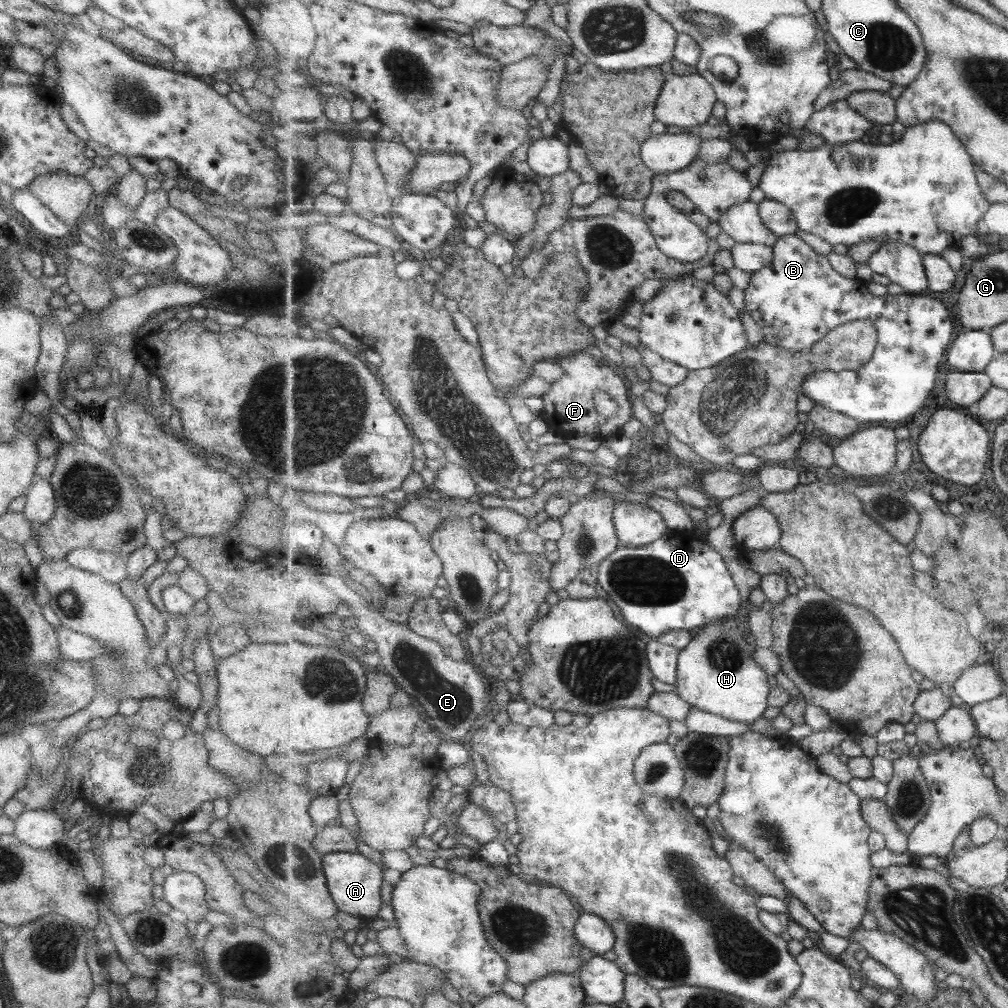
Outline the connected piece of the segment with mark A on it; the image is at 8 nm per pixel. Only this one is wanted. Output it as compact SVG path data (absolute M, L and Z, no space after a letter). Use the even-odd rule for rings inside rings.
M333 851L324 854L324 871L332 897L342 912L360 919L376 918L379 910L383 908L383 900L381 900L381 886L385 882L383 868L385 870L388 866L384 864L381 867L360 853Z

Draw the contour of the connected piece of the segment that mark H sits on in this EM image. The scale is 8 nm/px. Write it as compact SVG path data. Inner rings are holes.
M725 622L699 628L691 643L680 652L675 692L698 710L752 725L763 718L772 693L767 672L757 663L756 648L749 644L741 628L729 627Z

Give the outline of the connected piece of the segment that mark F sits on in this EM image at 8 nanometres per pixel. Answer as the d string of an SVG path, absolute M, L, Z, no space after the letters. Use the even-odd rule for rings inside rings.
M585 351L567 354L555 360L555 363L559 364L565 373L551 383L551 390L547 394L541 396L544 405L539 415L549 424L551 432L563 439L588 434L602 444L623 435L624 426L634 416L634 408L633 402L629 400L629 384L623 380L618 368ZM601 390L608 392L619 403L621 410L615 418L605 418L598 413L594 398Z

